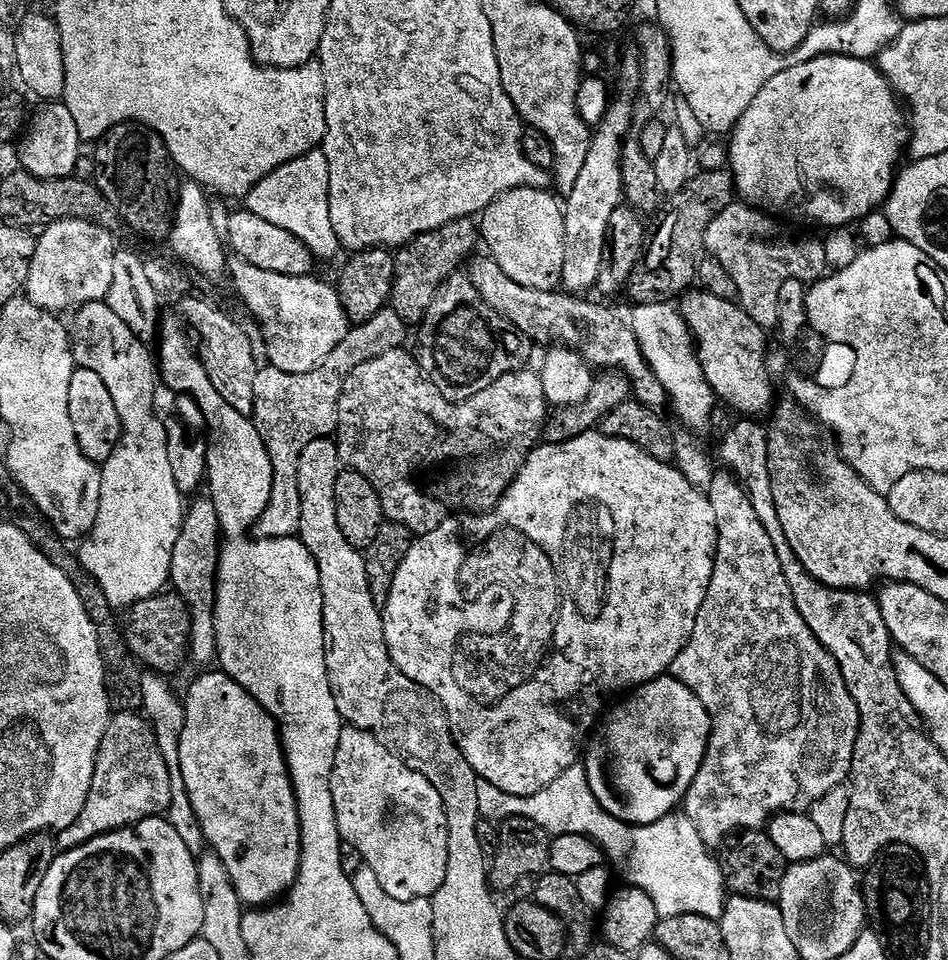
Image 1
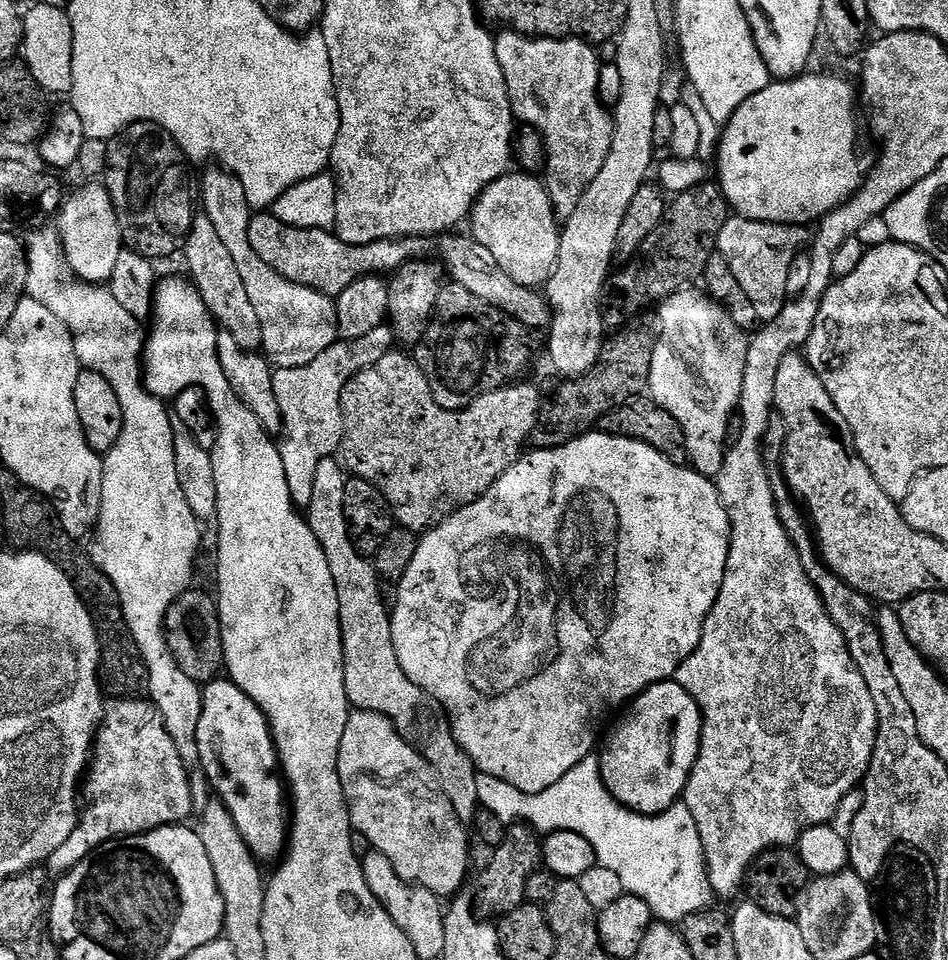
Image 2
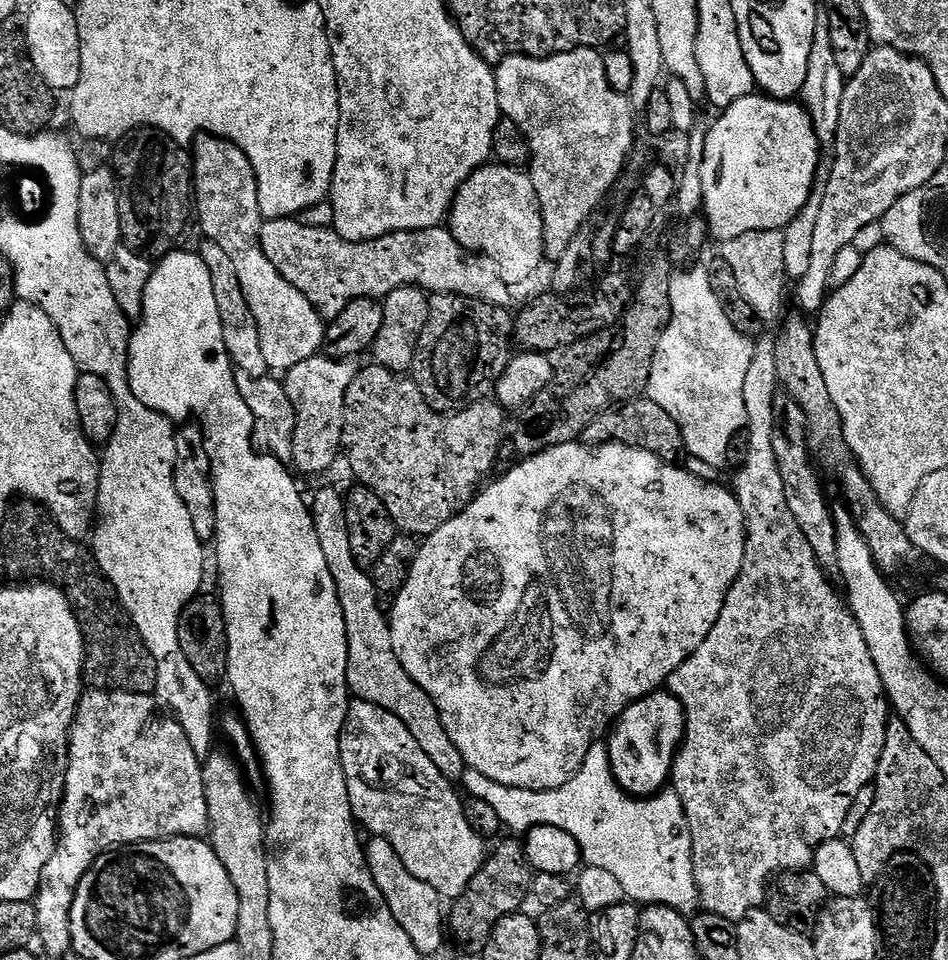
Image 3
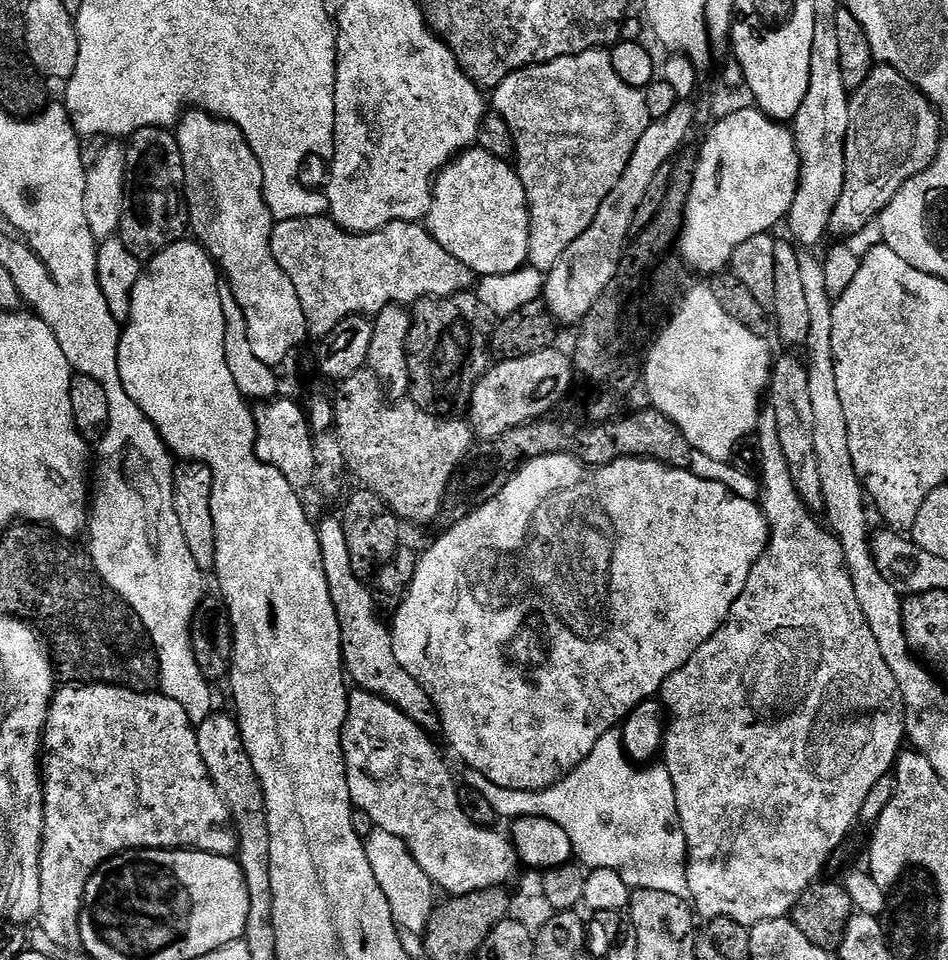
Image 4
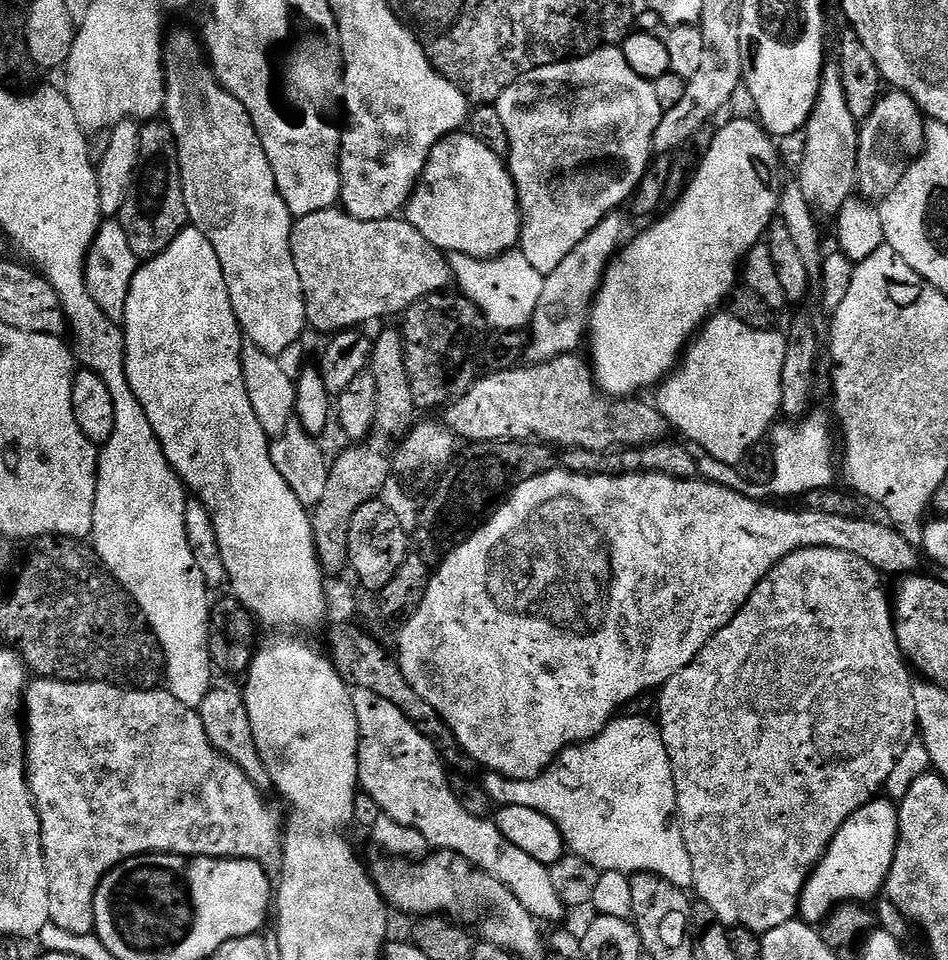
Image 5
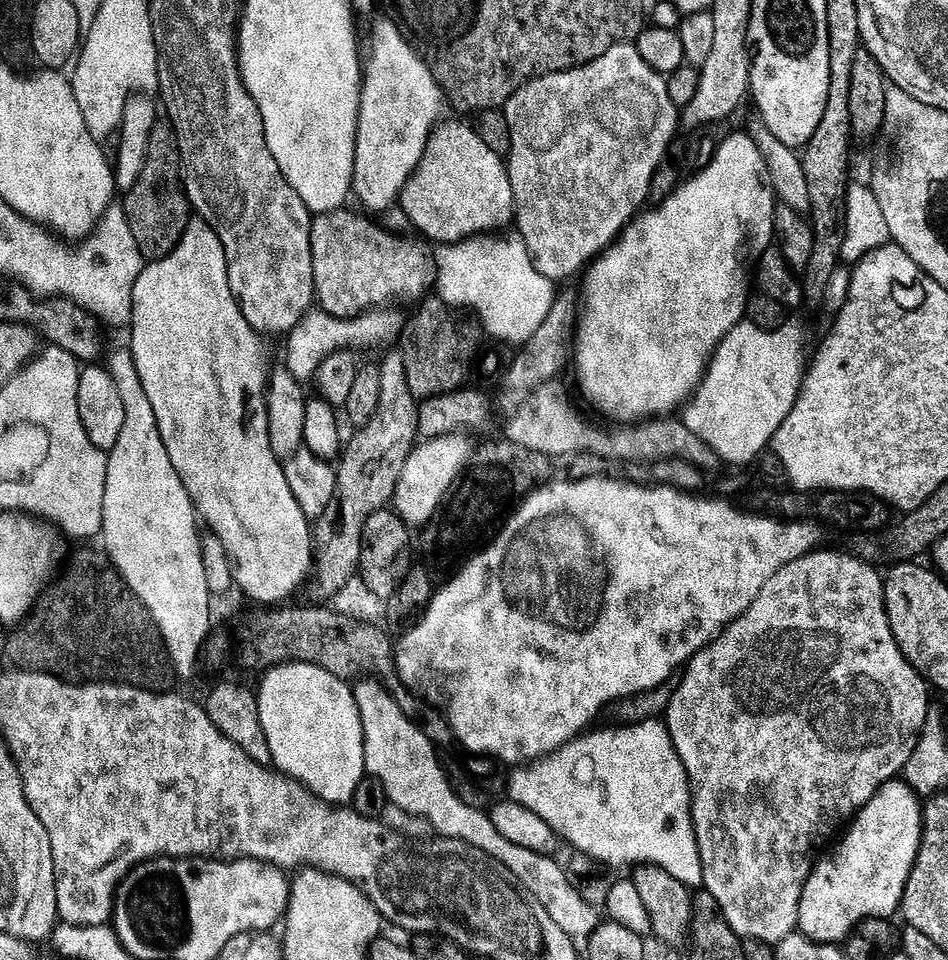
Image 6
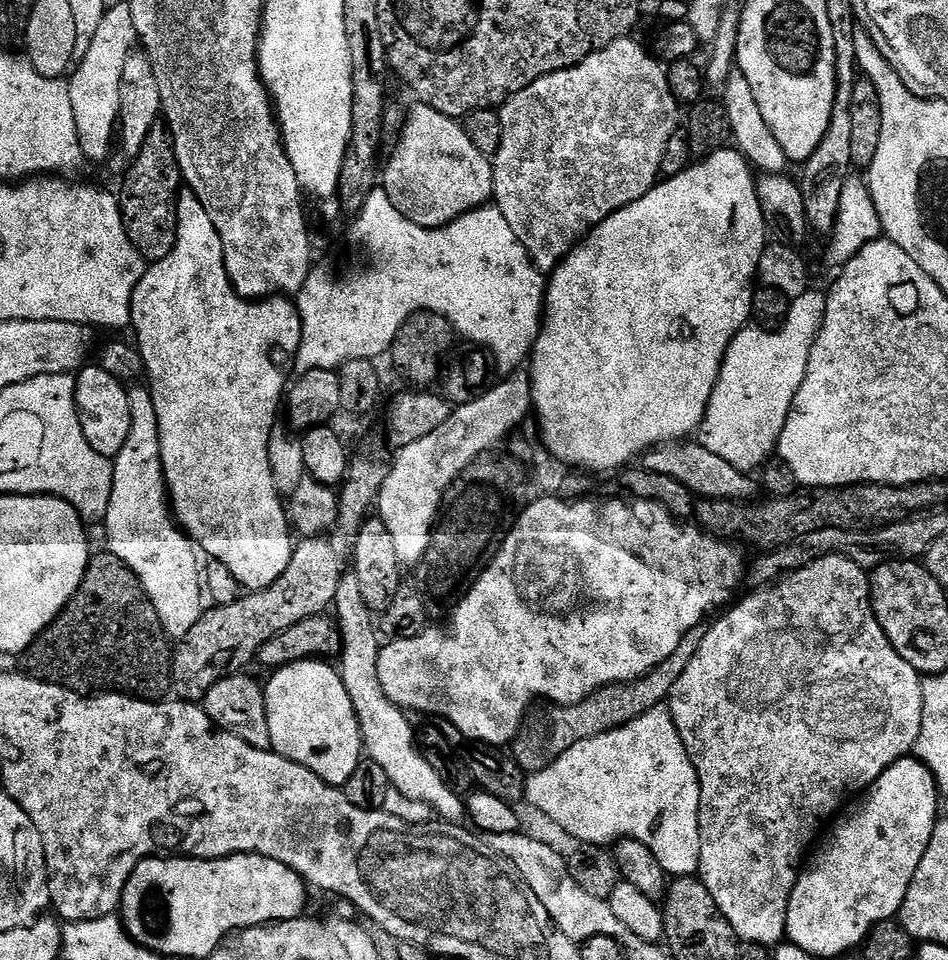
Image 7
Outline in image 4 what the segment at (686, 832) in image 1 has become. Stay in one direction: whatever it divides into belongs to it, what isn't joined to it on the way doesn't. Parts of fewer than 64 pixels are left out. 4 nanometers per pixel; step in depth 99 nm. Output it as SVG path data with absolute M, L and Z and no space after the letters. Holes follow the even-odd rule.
M619 731L602 734L602 738L598 738L598 746L594 746L591 754L573 772L567 773L564 779L543 788L541 792L506 790L494 786L494 782L490 782L486 774L469 771L467 775L467 787L478 790L478 794L482 794L482 798L486 798L490 806L494 806L497 817L504 819L505 816L508 822L515 822L523 816L550 818L550 822L558 822L558 826L562 826L562 830L570 834L575 859L585 869L614 870L623 876L626 886L630 889L662 890L683 900L689 899L688 843L680 825L674 782L663 763L637 766L629 760L624 750L623 735Z

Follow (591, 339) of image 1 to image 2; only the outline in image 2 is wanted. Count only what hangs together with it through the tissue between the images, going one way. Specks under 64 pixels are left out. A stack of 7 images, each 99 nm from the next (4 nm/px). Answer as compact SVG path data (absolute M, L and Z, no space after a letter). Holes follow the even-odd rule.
M444 234L435 241L435 243L437 242L436 252L440 255L439 263L446 269L447 275L448 272L452 275L449 276L451 283L470 290L470 294L482 298L482 302L510 314L530 330L549 327L553 309L548 307L543 291L527 288L514 282L514 278L510 278L510 274L506 274L506 270L502 270L502 266L498 266L498 258L494 258L494 254L490 254L490 250L486 250L486 246L482 246L482 242L473 240L471 235L452 235L456 234Z

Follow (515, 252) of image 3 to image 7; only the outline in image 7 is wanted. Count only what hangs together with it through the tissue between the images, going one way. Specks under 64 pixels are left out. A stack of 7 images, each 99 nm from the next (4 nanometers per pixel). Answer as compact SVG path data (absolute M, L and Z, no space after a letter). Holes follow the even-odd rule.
M413 103L404 120L404 129L400 132L400 141L382 168L382 187L394 202L396 209L410 222L423 228L444 228L462 214L483 208L493 199L492 160L466 138L463 127L453 117L434 110L429 104Z

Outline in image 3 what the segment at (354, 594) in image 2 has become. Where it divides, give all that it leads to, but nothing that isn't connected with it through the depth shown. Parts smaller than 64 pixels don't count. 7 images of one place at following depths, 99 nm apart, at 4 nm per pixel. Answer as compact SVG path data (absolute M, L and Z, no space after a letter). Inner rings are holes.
M324 488L317 494L316 501L311 501L310 511L318 534L318 542L322 546L322 554L326 554L326 566L330 566L334 586L338 586L338 598L342 602L342 614L346 618L349 693L355 699L370 702L374 706L397 716L402 722L402 726L406 726L406 730L410 730L410 734L414 734L414 742L418 742L418 746L422 746L422 750L426 750L426 758L430 758L430 762L434 762L434 766L438 766L440 773L448 780L459 781L463 777L466 767L462 754L458 750L458 746L454 746L454 742L450 742L450 734L446 734L446 726L442 726L438 706L434 706L430 694L426 694L426 690L422 690L422 686L418 686L418 682L414 682L414 678L410 678L410 674L406 674L402 662L398 662L398 654L394 654L392 625L385 609L384 612L380 609L381 593L377 592L376 583L372 581L371 575L361 567L350 550L350 534L346 526L344 502L345 497L341 493L339 496L334 489Z

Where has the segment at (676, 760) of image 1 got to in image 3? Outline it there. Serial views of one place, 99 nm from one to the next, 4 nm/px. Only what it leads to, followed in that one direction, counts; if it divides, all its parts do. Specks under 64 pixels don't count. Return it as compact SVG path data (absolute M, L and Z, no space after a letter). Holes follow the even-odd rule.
M667 690L651 692L631 704L606 740L614 778L629 796L655 796L669 783L676 753L684 743L684 707Z

